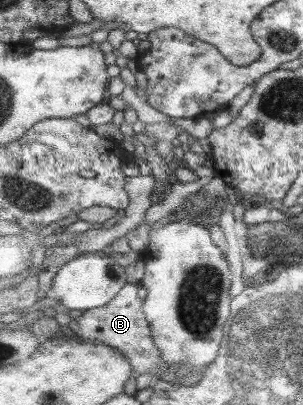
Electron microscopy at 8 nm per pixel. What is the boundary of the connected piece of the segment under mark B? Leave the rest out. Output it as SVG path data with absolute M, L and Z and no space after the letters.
M129 283L111 304L86 311L71 323L74 332L87 342L104 342L116 347L132 362L135 372L140 375L152 374L157 379L169 374L171 365L163 358L164 351L157 345L152 324L149 322L145 305L146 299L139 296L140 283Z

